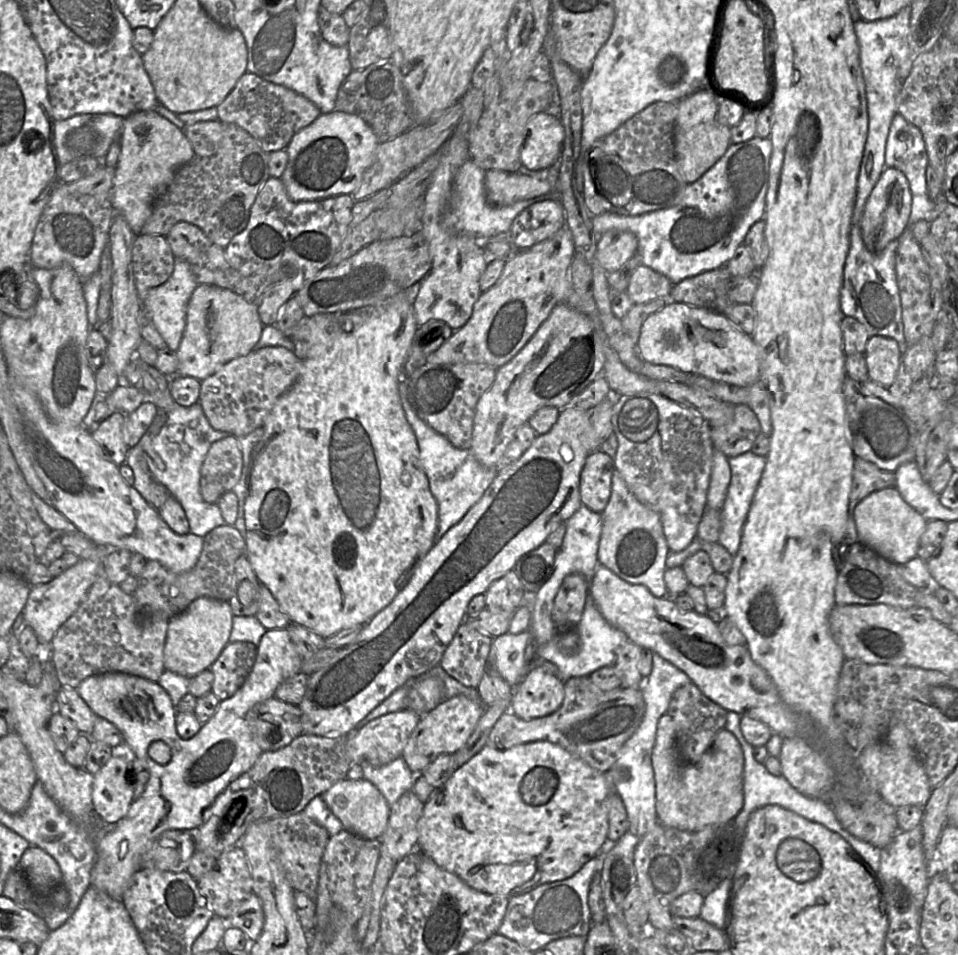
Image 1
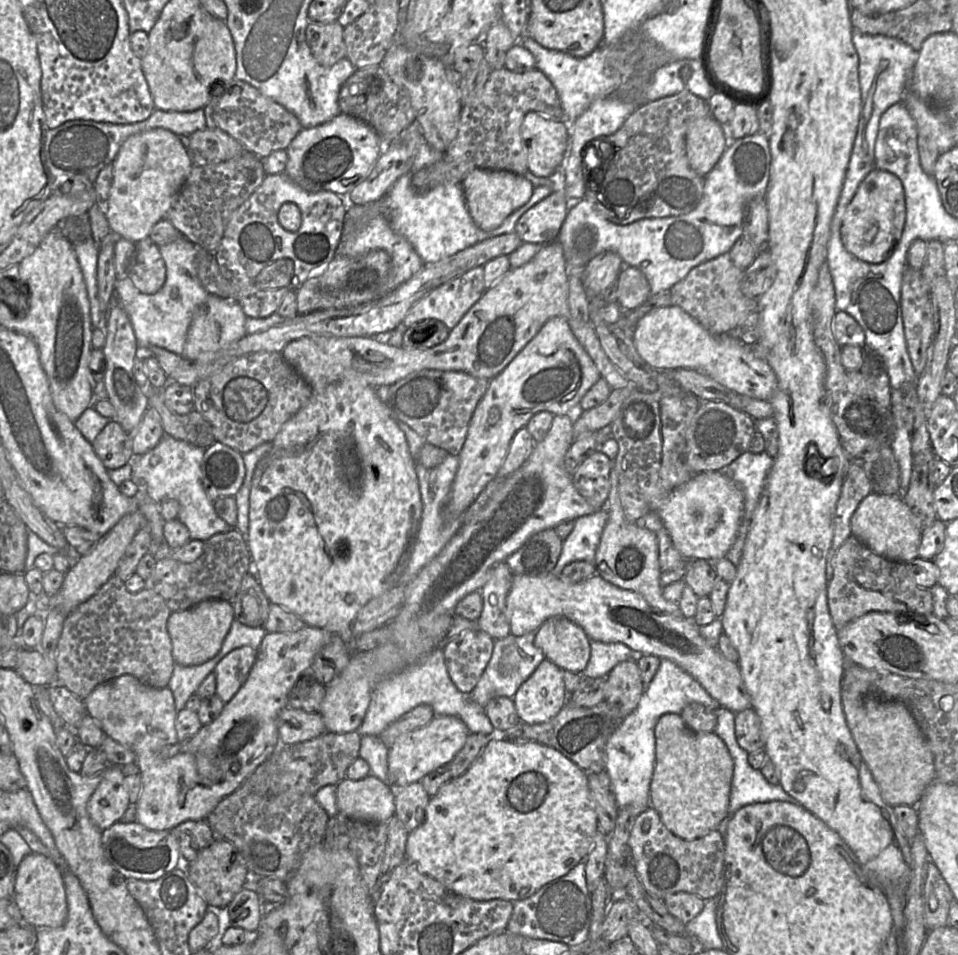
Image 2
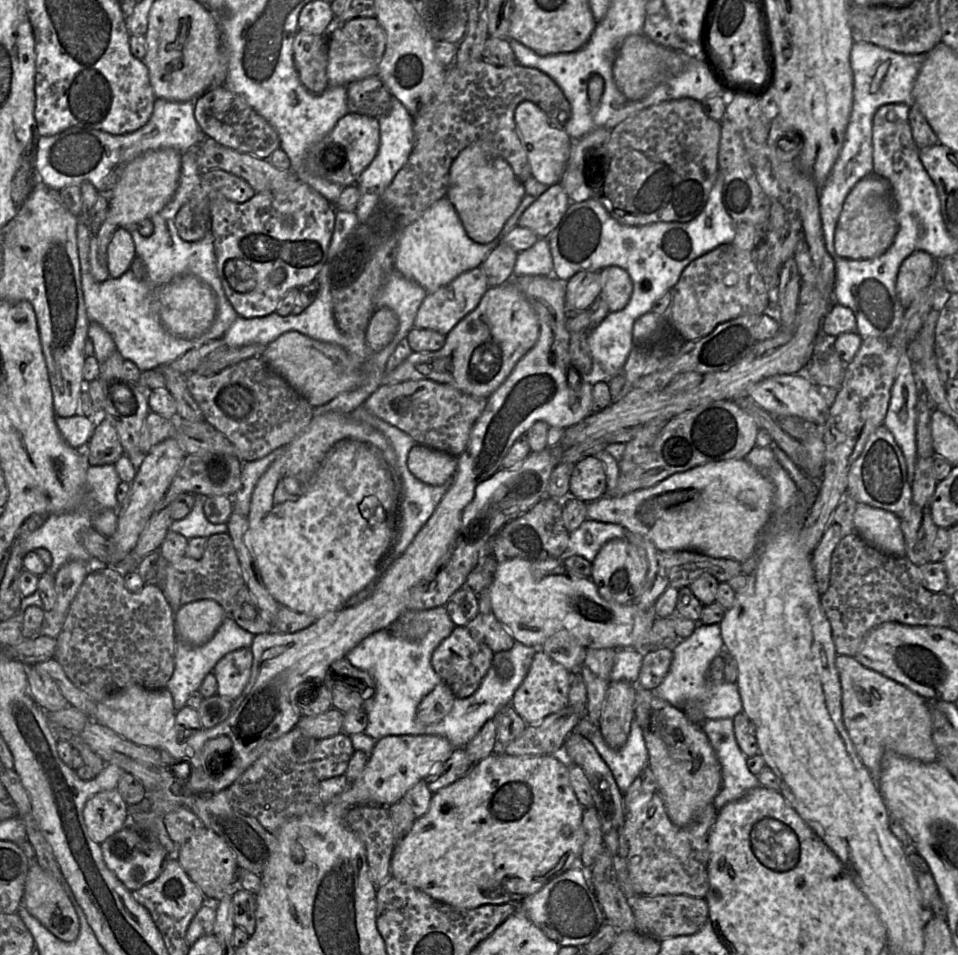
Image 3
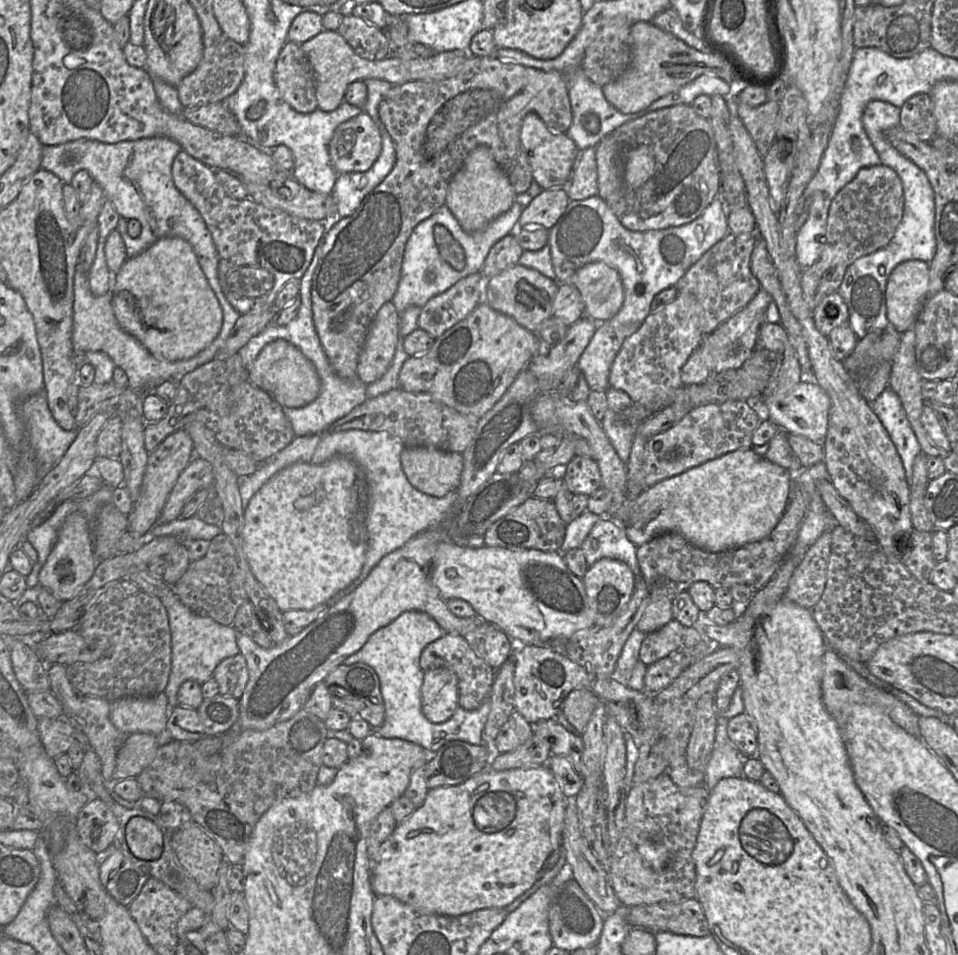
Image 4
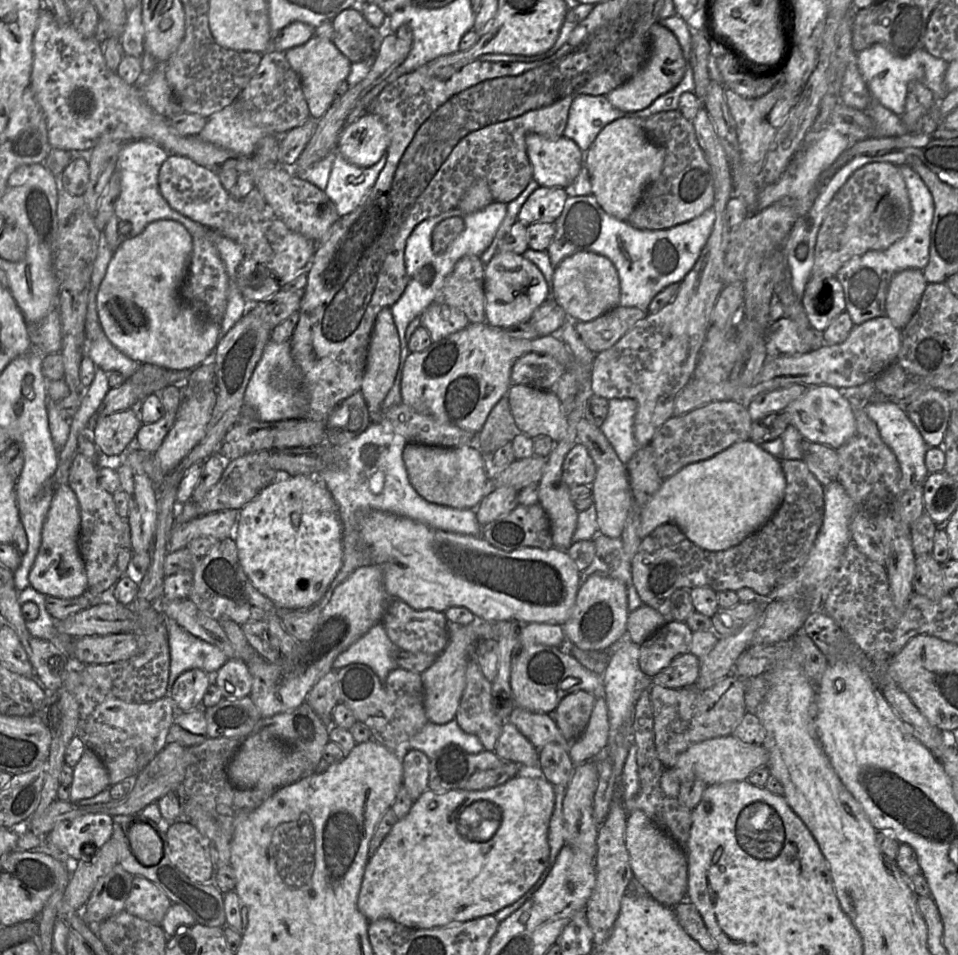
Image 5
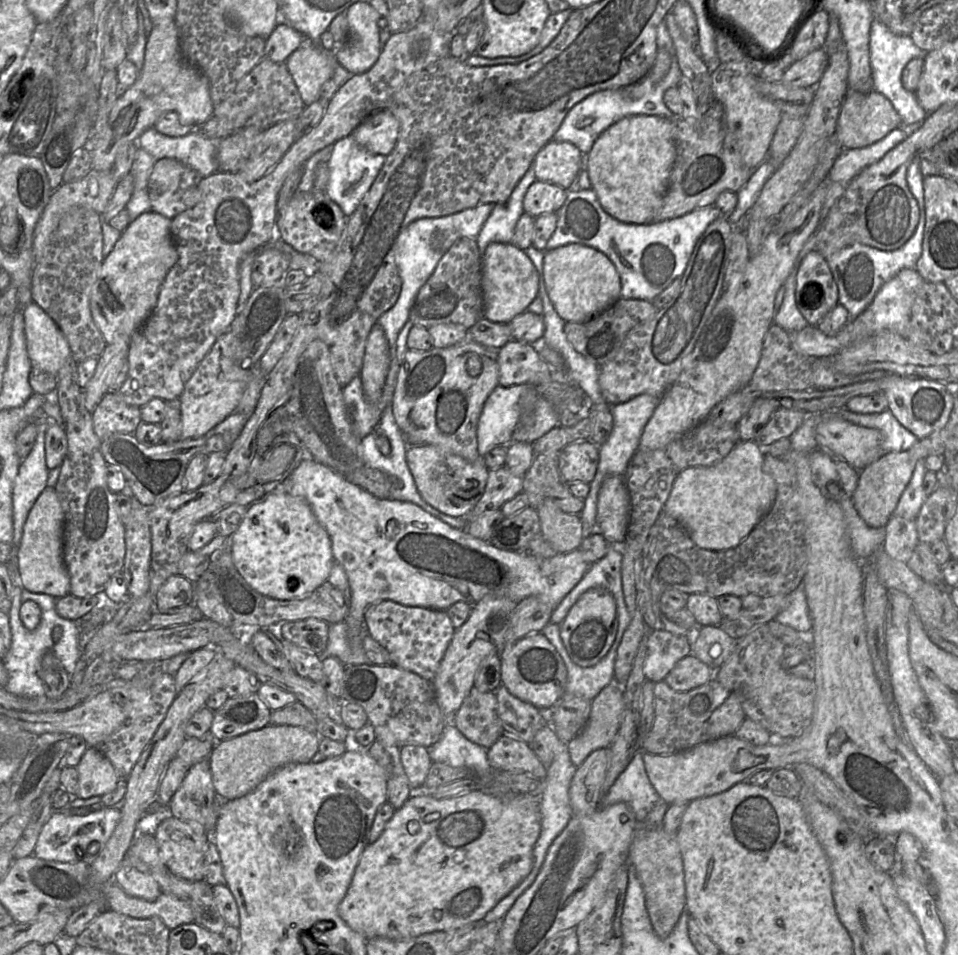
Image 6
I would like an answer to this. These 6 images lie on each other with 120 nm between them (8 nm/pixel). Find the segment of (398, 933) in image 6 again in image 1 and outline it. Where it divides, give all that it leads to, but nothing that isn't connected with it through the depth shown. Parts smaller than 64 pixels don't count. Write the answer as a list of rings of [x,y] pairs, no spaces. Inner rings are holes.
[[[534,741],[506,750],[485,745],[478,754],[458,768],[441,787],[435,789],[424,804],[422,817],[417,825],[417,849],[432,859],[439,867],[457,875],[477,891],[507,897],[524,894],[539,885],[570,878],[604,848],[605,841],[608,841],[609,797],[612,793],[614,793],[614,789],[607,774],[597,771],[580,758],[551,742]]]

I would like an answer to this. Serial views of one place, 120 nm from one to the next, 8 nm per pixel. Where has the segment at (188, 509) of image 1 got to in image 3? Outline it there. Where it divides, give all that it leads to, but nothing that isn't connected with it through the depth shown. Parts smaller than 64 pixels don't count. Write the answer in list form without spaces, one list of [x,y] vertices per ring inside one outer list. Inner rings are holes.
[[[196,495],[191,512],[183,519],[173,521],[170,530],[183,535],[185,538],[209,538],[216,534],[228,532],[227,524],[212,524],[204,513],[204,497]]]

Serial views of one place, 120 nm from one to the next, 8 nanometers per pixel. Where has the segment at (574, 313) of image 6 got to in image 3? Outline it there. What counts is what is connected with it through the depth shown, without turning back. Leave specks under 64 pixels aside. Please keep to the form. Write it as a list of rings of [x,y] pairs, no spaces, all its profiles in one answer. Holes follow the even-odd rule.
[[[609,266],[600,270],[601,293],[610,312],[622,310],[629,302],[633,282],[626,270],[618,266]]]

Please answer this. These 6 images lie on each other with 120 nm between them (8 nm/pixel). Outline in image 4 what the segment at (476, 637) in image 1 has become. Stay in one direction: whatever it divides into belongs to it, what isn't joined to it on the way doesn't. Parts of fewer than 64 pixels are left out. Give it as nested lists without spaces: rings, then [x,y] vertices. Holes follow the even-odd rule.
[[[445,634],[428,644],[420,655],[419,664],[424,672],[437,668],[448,668],[455,672],[458,678],[458,706],[464,710],[478,708],[490,695],[496,670],[479,657],[461,635]]]

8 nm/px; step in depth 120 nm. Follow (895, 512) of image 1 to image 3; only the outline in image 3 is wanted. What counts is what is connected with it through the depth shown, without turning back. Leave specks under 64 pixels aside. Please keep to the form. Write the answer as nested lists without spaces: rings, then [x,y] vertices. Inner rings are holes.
[[[860,503],[854,512],[853,525],[855,532],[870,545],[889,555],[905,557],[901,519],[894,513]]]

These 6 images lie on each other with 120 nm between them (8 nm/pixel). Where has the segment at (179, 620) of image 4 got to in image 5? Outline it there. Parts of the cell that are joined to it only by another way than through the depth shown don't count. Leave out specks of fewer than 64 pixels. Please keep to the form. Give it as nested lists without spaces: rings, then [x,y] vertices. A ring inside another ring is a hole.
[[[168,620],[170,667],[168,694],[176,679],[185,671],[199,668],[214,675],[228,660],[218,647],[192,635],[175,621]]]

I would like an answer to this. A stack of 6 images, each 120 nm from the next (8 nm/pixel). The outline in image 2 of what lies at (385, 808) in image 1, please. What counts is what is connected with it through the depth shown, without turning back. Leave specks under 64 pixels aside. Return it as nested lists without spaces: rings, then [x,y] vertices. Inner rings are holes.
[[[373,775],[360,780],[344,779],[336,785],[336,804],[351,819],[387,823],[395,815],[394,791]]]

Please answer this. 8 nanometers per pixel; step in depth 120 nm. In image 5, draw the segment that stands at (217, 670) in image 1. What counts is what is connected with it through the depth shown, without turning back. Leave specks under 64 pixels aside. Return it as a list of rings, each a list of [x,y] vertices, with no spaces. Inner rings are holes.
[[[239,658],[228,659],[214,674],[213,682],[225,699],[249,696],[253,678],[247,665]]]

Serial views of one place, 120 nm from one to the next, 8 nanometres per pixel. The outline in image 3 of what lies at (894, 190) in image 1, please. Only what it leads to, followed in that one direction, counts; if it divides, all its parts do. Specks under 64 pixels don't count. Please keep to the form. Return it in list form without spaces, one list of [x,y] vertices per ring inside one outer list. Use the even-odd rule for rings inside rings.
[[[875,173],[861,179],[845,199],[834,237],[835,252],[849,260],[867,260],[883,255],[899,231],[897,203],[890,182]]]

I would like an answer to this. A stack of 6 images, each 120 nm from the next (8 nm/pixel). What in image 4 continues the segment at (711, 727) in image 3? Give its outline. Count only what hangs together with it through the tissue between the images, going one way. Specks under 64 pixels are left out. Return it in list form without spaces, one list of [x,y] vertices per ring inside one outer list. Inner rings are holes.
[[[718,717],[714,747],[705,772],[704,785],[711,791],[723,778],[744,777],[744,757],[727,734],[730,719]]]

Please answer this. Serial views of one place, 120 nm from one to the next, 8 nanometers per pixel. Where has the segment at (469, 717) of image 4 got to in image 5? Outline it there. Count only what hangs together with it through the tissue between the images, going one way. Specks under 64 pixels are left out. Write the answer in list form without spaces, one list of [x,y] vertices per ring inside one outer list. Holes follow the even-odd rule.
[[[381,623],[374,625],[349,648],[340,653],[333,662],[335,671],[358,663],[370,667],[381,681],[385,681],[388,674],[397,669],[395,651],[398,649],[387,636]],[[455,718],[446,724],[434,724],[428,721],[408,741],[407,750],[420,750],[431,759],[438,751],[451,744],[457,745],[471,754],[485,750],[479,738],[476,735],[464,732]]]

